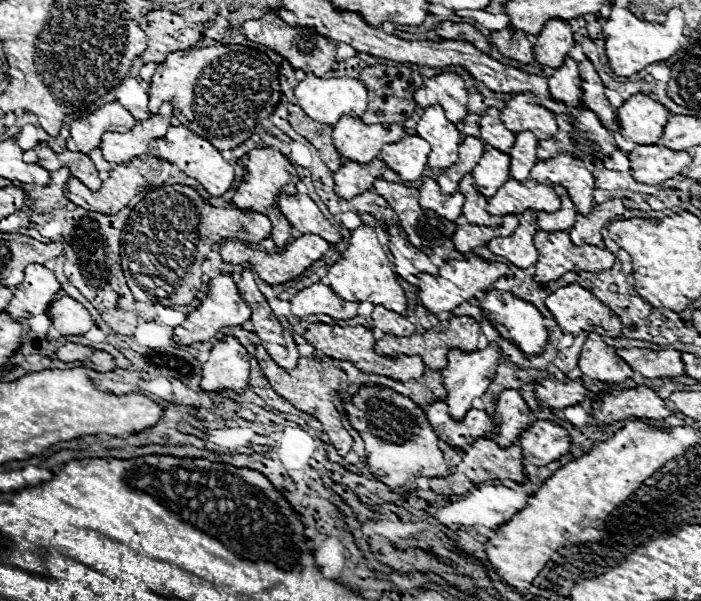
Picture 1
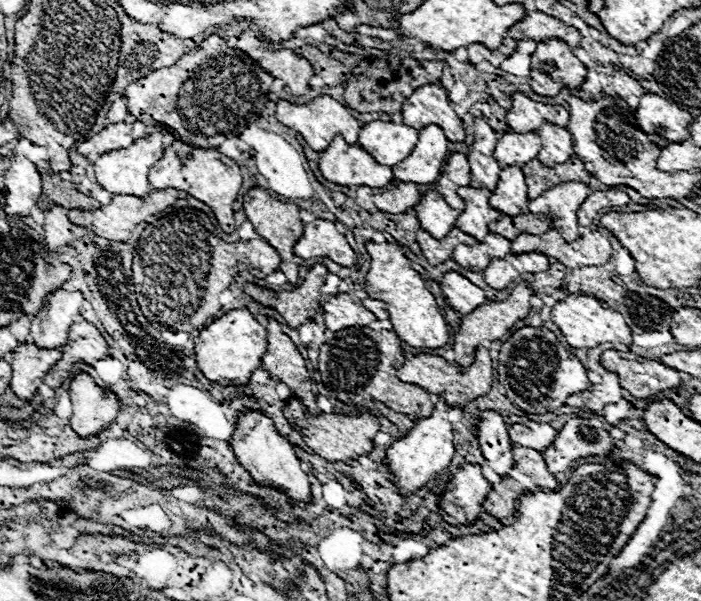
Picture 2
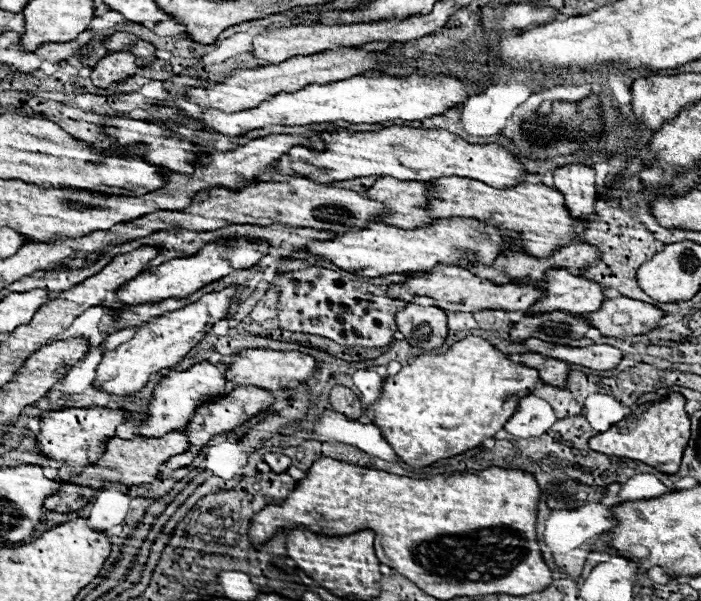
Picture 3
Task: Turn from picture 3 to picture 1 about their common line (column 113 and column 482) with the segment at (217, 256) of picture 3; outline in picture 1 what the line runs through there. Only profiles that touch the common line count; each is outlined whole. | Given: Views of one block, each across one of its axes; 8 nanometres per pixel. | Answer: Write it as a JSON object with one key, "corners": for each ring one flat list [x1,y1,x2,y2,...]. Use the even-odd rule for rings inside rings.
{"corners":[[488,290,480,308,484,310,484,316,492,322,492,324,502,324,506,328,506,336,510,342,514,342,526,356,538,356,546,350,548,346,548,330,542,322,542,314,538,312,536,306,532,306,530,302,516,298,510,292,502,292,502,290]]}

